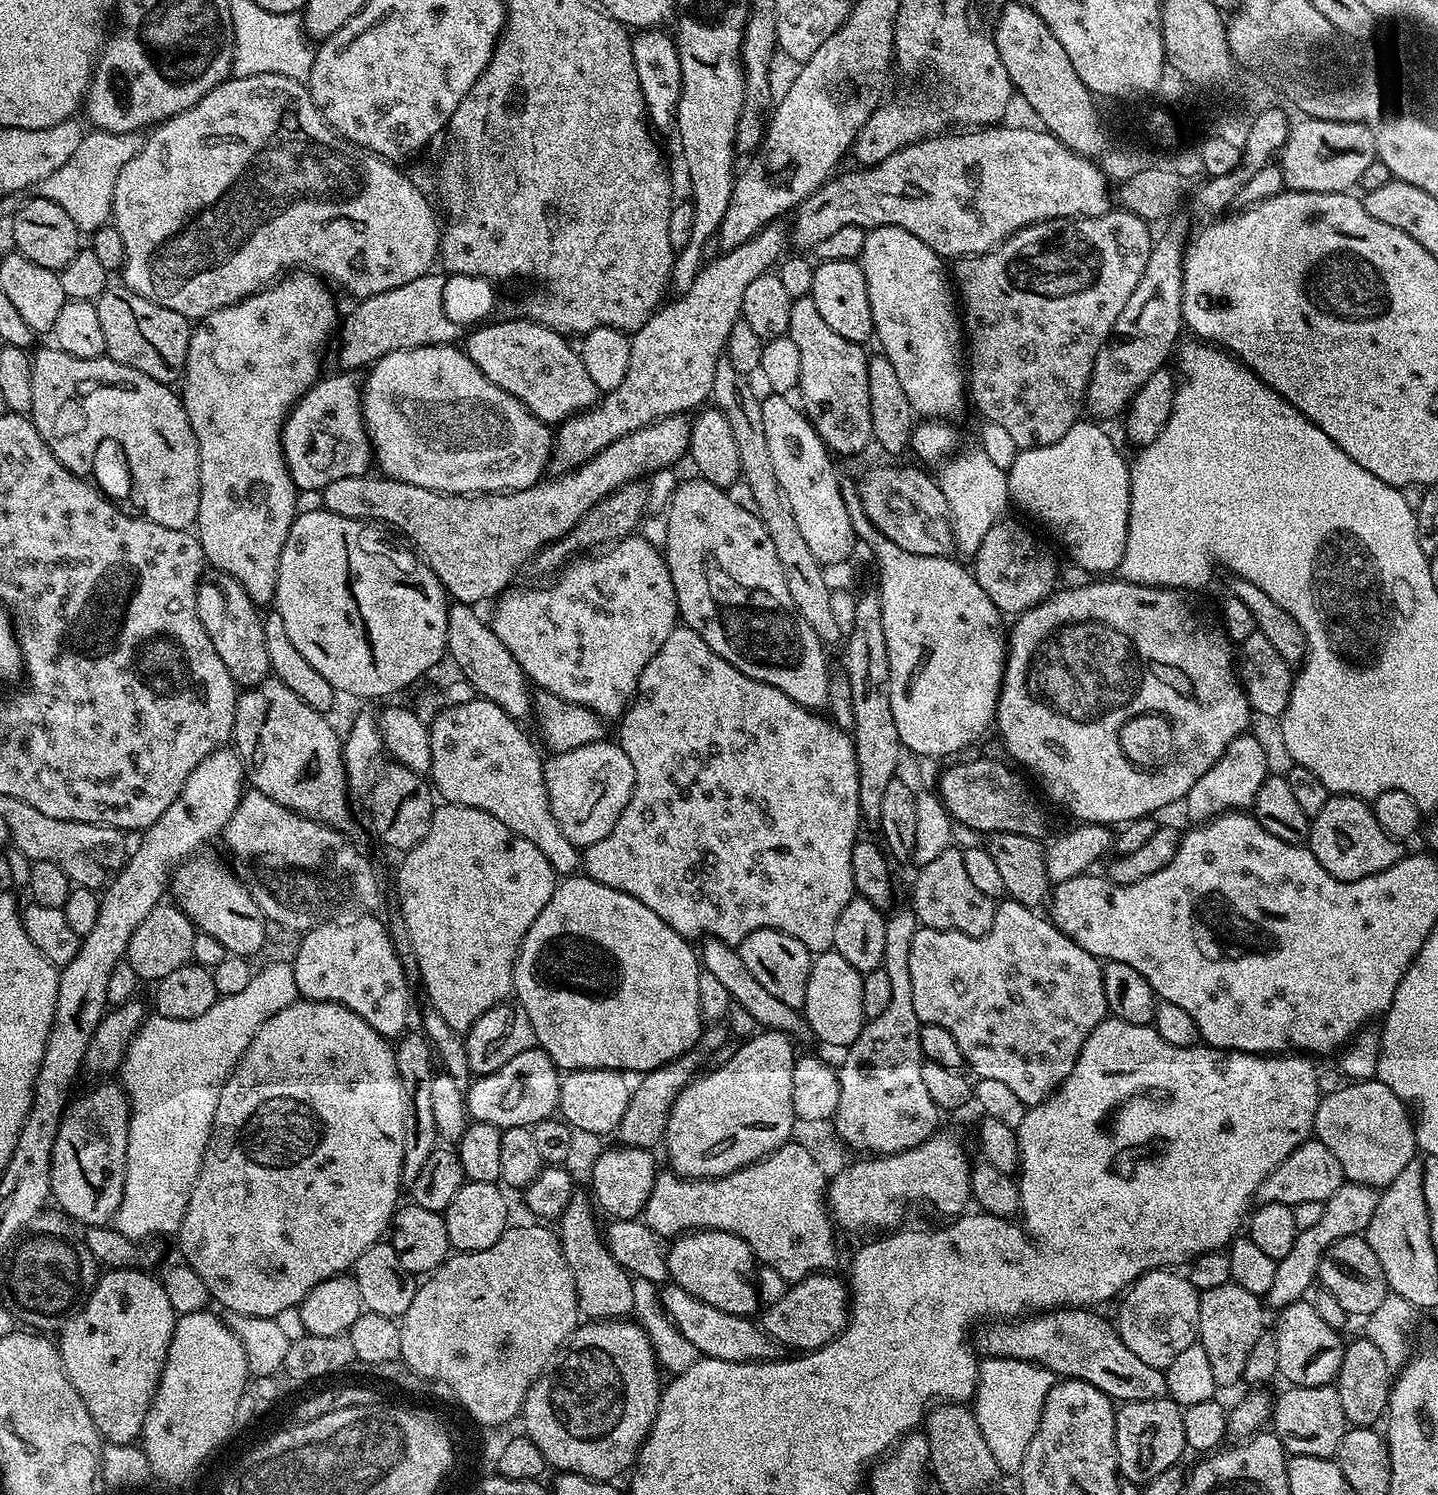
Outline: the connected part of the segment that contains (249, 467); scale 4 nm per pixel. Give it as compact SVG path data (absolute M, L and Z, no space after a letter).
M293 270L268 285L266 288L248 296L245 300L234 302L230 306L222 306L205 316L193 327L190 346L184 363L184 375L182 385L182 399L186 418L190 418L190 426L194 430L194 438L198 442L200 451L200 501L198 502L198 514L194 525L195 535L200 538L200 545L204 551L204 559L217 572L230 574L246 590L246 594L257 606L271 605L276 594L276 575L278 574L278 562L282 554L282 546L286 546L286 534L290 534L290 526L297 518L296 496L298 489L290 478L288 467L284 461L284 447L280 439L284 433L284 423L289 412L295 404L316 385L321 379L320 359L324 356L324 347L328 339L333 339L338 328L338 316L336 320L336 300L332 297L333 289L315 272Z

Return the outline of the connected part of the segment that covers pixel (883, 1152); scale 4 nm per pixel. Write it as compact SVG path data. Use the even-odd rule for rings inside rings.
M910 906L895 908L893 907L886 916L886 950L884 951L884 963L882 965L886 970L886 975L890 977L890 1003L886 1005L886 1010L882 1010L882 1014L878 1014L878 1018L868 1020L865 1023L864 1029L858 1034L858 1038L854 1038L854 1042L849 1044L843 1053L843 1056L845 1055L844 1065L839 1065L838 1068L840 1074L840 1101L838 1102L838 1110L834 1117L835 1135L849 1149L854 1150L854 1148L857 1148L860 1151L857 1153L875 1154L876 1156L892 1156L896 1152L906 1152L911 1148L919 1148L920 1144L936 1135L938 1131L938 1125L936 1123L939 1122L940 1116L942 1117L941 1109L937 1108L934 1098L930 1098L930 1093L927 1092L925 1082L922 1079L922 1066L925 1062L924 1055L922 1054L922 1046L920 1045L920 1030L922 1025L918 1014L914 1014L914 989L910 983L910 942L914 938L918 927L916 912Z

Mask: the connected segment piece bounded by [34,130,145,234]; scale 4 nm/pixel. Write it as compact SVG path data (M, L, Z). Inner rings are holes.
M85 131L82 142L74 149L72 157L63 166L58 166L54 174L47 175L34 185L35 195L62 206L62 210L70 214L70 222L74 222L80 233L96 232L112 220L114 182L118 182L122 166L126 166L130 158L140 153L144 141L145 137L140 132Z

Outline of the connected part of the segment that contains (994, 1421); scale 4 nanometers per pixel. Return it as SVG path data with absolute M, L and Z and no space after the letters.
M983 1357L977 1365L976 1394L972 1402L972 1409L978 1424L982 1429L994 1460L1003 1473L1017 1473L1029 1449L1030 1441L1037 1432L1038 1422L1041 1421L1042 1407L1049 1396L1049 1390L1056 1383L1055 1373L1040 1364L1030 1363L1028 1360L1010 1359L1008 1357Z

